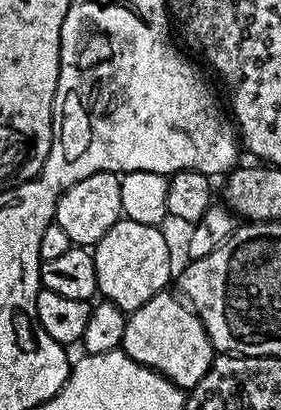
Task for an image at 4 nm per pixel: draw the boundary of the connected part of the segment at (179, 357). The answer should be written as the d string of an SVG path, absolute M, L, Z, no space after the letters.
M157 292L152 298L148 298L148 302L144 302L144 306L127 315L121 349L128 354L128 358L156 370L164 378L172 381L177 388L189 390L196 386L196 382L200 382L200 378L204 378L204 374L208 374L216 353L194 309L185 299L177 295L174 297L172 292Z

